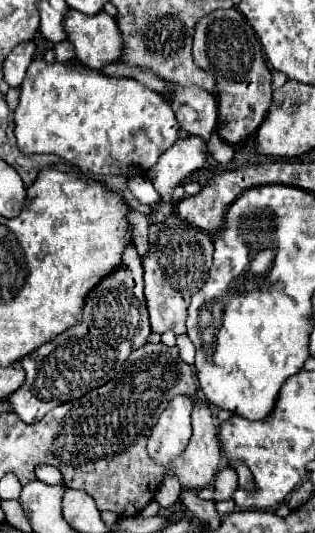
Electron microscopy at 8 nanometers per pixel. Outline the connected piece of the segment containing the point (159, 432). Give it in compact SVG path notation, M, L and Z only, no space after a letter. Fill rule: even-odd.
M179 395L159 415L147 443L149 455L155 461L167 465L185 451L191 437L191 407L191 399Z

